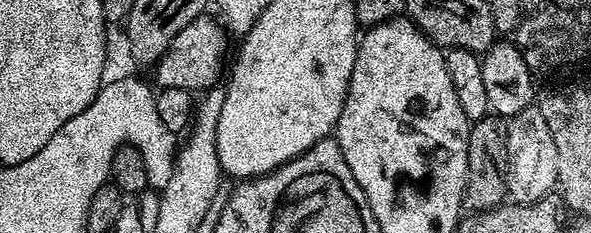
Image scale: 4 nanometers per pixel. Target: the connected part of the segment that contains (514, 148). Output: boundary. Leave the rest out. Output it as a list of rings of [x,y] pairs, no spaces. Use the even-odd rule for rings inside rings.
[[[537,106],[522,110],[508,123],[509,141],[506,158],[506,192],[508,203],[527,205],[543,199],[556,187],[557,146],[549,124]]]

